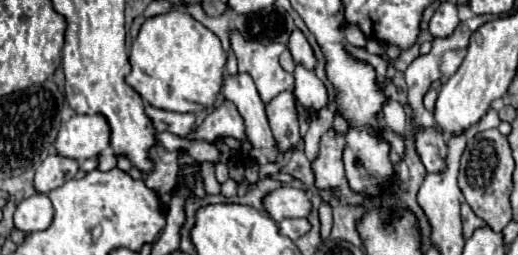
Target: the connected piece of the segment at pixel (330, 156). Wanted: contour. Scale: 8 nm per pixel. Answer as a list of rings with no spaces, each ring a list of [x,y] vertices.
[[[329,130],[321,138],[321,152],[319,158],[313,162],[317,188],[331,190],[333,196],[341,196],[349,204],[365,204],[369,202],[367,198],[347,190],[347,182],[343,178],[343,160],[341,160],[343,146],[345,146],[345,134],[335,134],[333,130]]]

